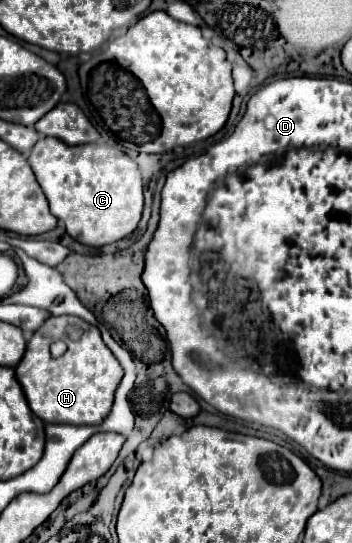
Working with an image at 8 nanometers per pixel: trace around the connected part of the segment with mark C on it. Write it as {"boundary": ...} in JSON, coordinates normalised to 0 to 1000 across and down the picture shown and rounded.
{"boundary":[[[108,256],[91,271],[91,282],[80,289],[80,300],[131,359],[142,366],[142,389],[159,396],[182,414],[188,429],[210,436],[216,444],[256,451],[256,455],[290,455],[301,448],[324,448],[358,433],[369,433],[403,400],[403,322],[392,315],[392,304],[341,274],[301,267],[301,263],[250,263],[222,271],[193,271],[170,256]]]}

